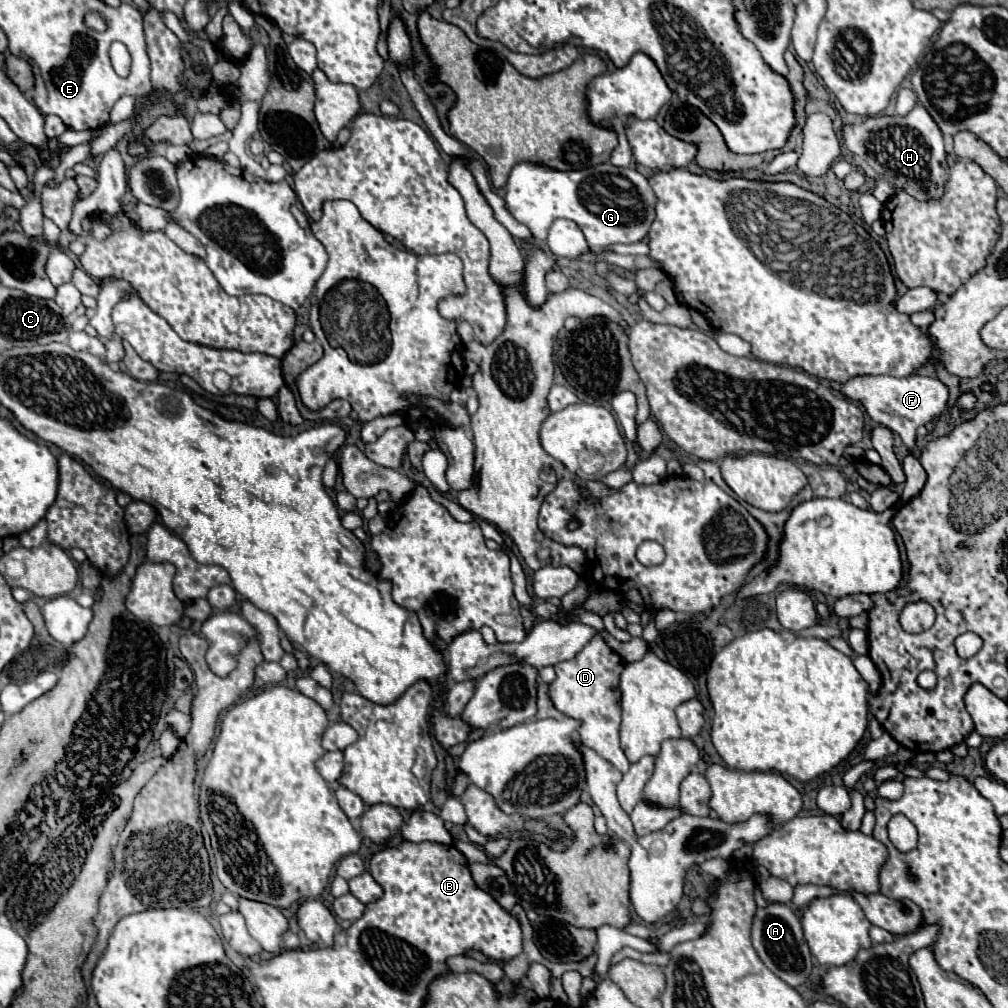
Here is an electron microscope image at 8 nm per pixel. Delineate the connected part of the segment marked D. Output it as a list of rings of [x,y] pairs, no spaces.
[[[594,634],[592,640],[572,660],[558,662],[554,666],[556,680],[550,684],[550,698],[556,710],[582,722],[578,728],[578,736],[584,746],[596,750],[602,758],[614,764],[620,772],[626,772],[630,768],[630,762],[620,748],[618,692],[614,690],[614,686],[618,686],[618,674],[622,672],[622,668],[624,668],[624,658],[616,654],[602,640],[602,636]]]

